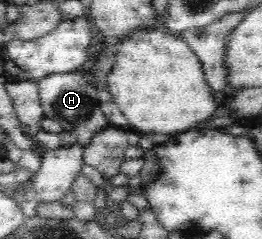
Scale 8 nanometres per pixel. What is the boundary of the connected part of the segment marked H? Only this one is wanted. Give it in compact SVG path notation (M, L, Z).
M79 72L52 73L41 77L36 84L45 118L59 122L64 131L76 136L81 146L87 146L95 134L108 127L109 122L100 109L95 86L87 82Z

